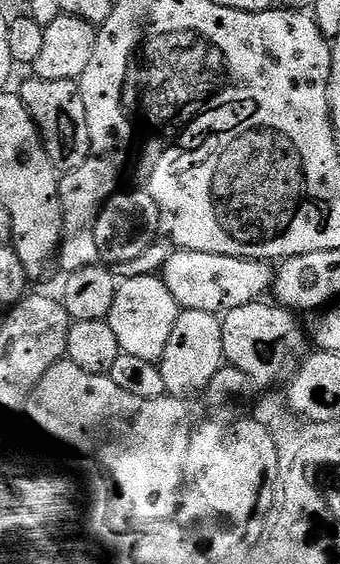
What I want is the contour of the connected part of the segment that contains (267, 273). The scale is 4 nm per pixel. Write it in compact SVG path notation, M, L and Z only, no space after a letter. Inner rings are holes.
M175 249L163 264L161 276L180 310L209 311L216 315L266 298L275 284L275 269L266 261L188 249Z

